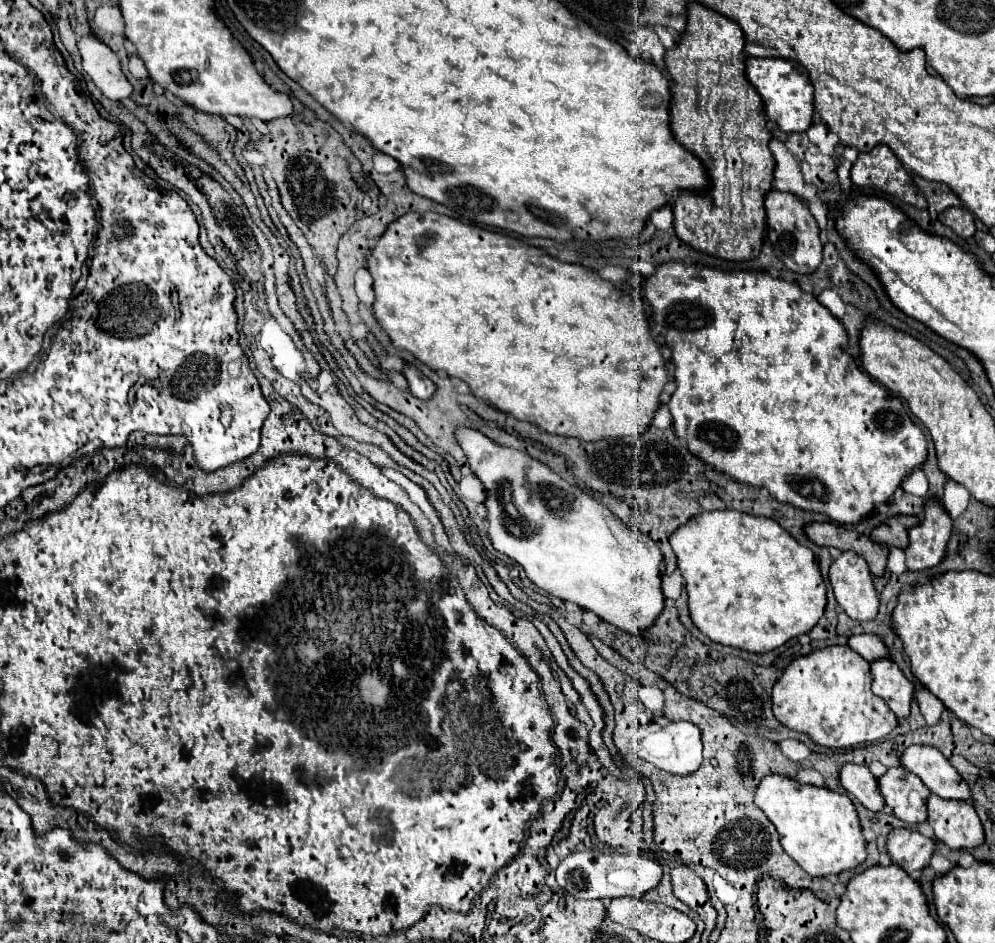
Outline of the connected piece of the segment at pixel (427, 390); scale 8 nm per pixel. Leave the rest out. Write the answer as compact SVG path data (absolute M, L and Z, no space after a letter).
M404 362L404 376L408 380L408 386L410 386L410 392L416 396L416 398L430 398L436 390L434 382L430 382L414 364L408 364Z

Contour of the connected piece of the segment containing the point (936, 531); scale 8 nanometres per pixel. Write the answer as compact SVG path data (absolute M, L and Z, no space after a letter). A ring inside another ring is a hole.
M930 500L924 510L924 520L908 532L910 546L904 550L906 568L916 572L940 564L946 558L950 530L952 518L936 500Z

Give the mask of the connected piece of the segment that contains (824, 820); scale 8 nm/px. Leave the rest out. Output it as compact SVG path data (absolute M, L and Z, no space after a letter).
M772 774L760 782L756 790L756 806L764 810L770 822L778 828L786 854L792 856L810 876L840 874L866 860L866 840L862 836L858 812L846 794Z

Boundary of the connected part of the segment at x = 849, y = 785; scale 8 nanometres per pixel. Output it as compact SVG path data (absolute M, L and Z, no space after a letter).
M846 764L840 772L840 780L844 790L856 796L868 810L880 812L886 806L884 796L878 792L878 780L866 766Z

